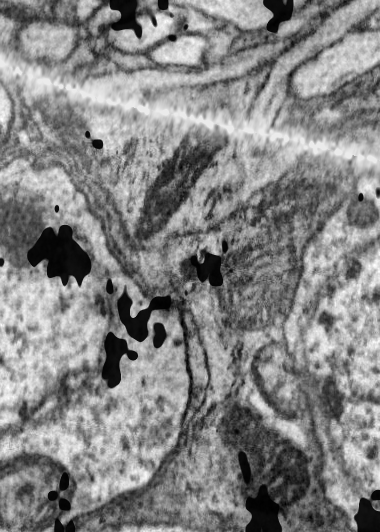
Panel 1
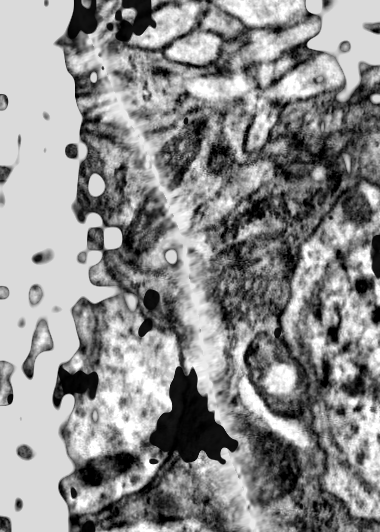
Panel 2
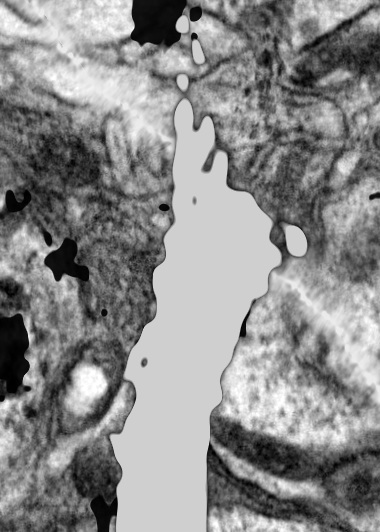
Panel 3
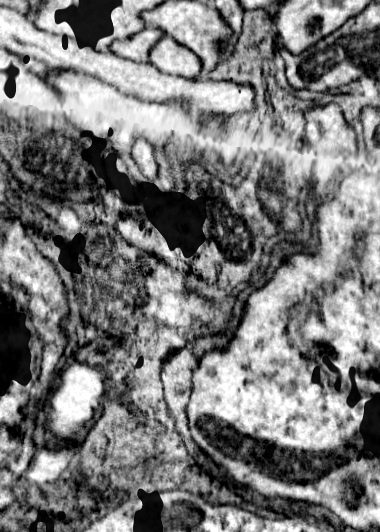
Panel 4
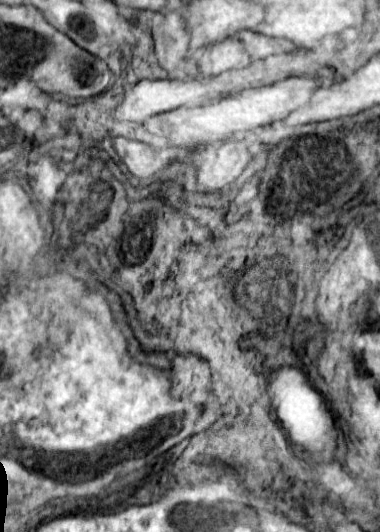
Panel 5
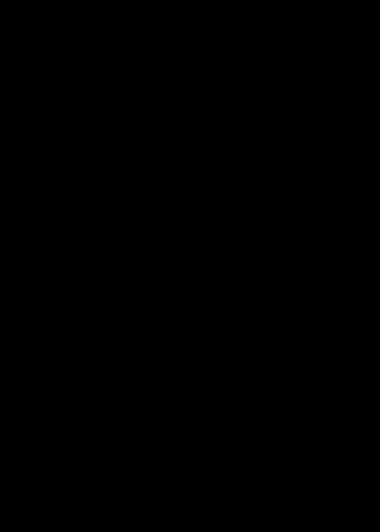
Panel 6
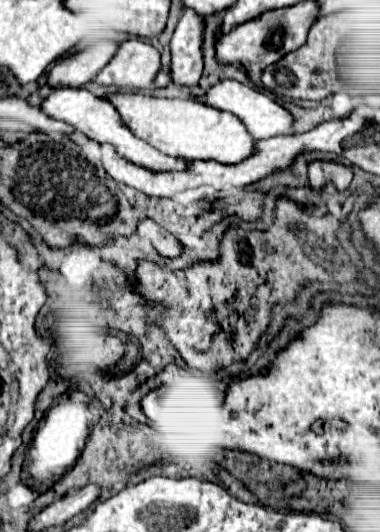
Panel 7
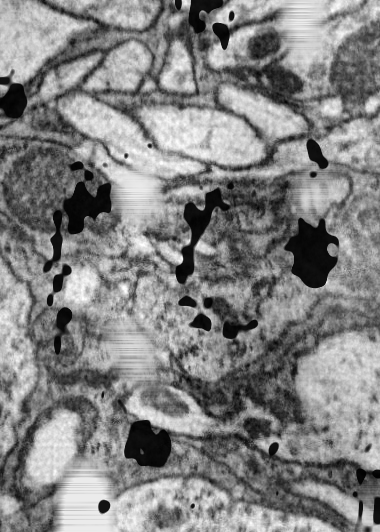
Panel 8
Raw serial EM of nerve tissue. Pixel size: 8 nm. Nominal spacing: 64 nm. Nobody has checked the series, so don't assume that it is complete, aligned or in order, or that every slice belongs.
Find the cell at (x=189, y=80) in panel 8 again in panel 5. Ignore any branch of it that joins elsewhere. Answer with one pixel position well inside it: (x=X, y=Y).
(x=172, y=40)

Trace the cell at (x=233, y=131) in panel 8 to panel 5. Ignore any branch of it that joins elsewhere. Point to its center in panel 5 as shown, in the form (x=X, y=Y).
(x=256, y=108)

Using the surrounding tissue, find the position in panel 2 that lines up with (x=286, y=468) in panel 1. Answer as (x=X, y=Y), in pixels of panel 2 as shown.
(x=275, y=458)

